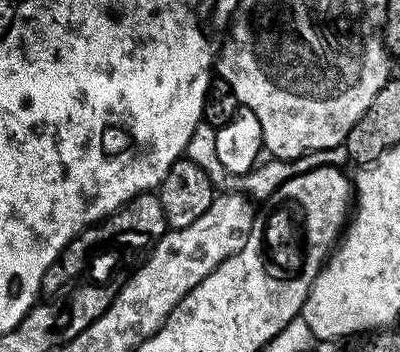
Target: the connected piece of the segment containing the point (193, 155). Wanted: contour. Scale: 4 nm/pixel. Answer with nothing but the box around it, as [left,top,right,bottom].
[185,120,347,200]

